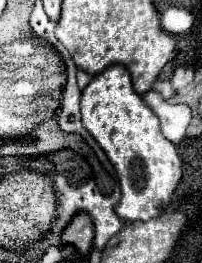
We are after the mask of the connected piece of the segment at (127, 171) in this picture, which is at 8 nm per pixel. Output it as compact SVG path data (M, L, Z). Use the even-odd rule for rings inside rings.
M112 65L96 75L82 91L82 123L106 151L120 177L122 197L116 215L122 221L150 221L170 205L172 193L182 179L182 157L174 143L160 133L158 115L132 89L126 67Z

